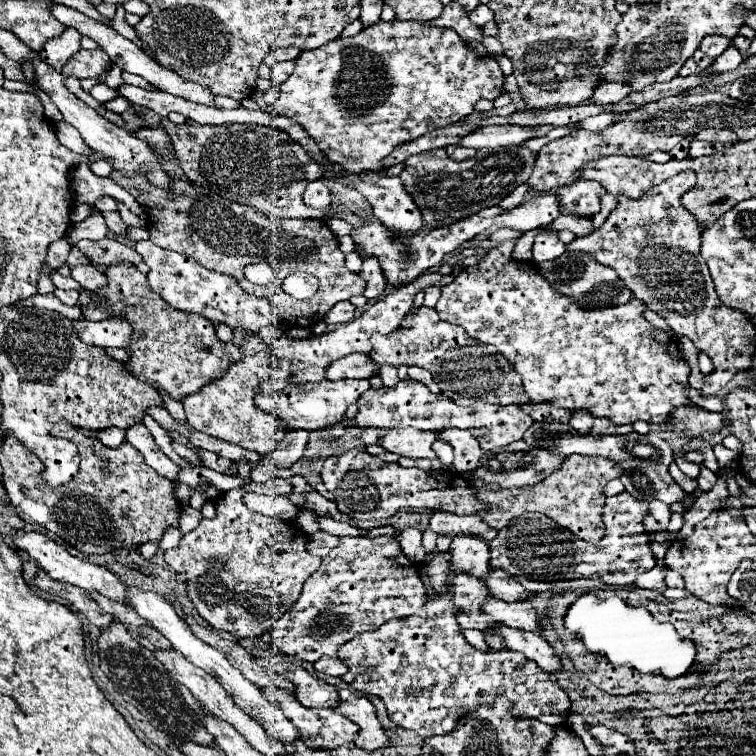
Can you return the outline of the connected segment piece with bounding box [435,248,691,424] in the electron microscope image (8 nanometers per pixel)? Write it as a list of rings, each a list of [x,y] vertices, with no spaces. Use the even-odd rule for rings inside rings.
[[[495,248],[487,252],[479,264],[469,266],[447,284],[435,306],[441,320],[463,326],[471,338],[493,344],[507,356],[511,366],[521,374],[523,388],[533,404],[553,402],[571,412],[587,410],[593,416],[611,418],[615,424],[631,424],[635,420],[661,424],[673,408],[689,404],[683,386],[691,370],[679,354],[675,338],[653,328],[641,316],[643,308],[645,304],[633,298],[621,306],[585,312],[567,296],[557,294],[537,272],[537,264],[505,258]]]

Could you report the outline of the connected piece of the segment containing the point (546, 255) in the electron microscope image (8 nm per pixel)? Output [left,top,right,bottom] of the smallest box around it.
[533,232,565,264]

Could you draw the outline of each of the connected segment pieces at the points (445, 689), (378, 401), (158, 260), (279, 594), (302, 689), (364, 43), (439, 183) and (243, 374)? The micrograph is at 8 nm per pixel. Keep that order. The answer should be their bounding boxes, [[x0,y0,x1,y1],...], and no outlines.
[[337,598,569,738],[355,380,533,450],[135,240,283,334],[165,478,321,636],[287,668,339,708],[273,20,505,172],[399,146,535,228],[183,336,289,454]]

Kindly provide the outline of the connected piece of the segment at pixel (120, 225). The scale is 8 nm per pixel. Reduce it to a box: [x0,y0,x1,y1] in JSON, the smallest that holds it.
[103,212,127,236]

